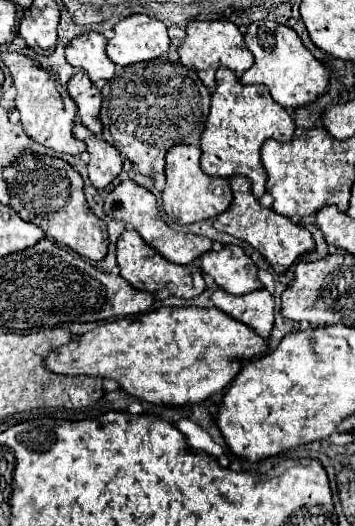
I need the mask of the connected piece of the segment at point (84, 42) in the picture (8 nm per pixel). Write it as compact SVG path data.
M81 33L65 47L65 57L73 67L81 67L93 83L115 75L115 65L105 53L107 37L101 33Z

